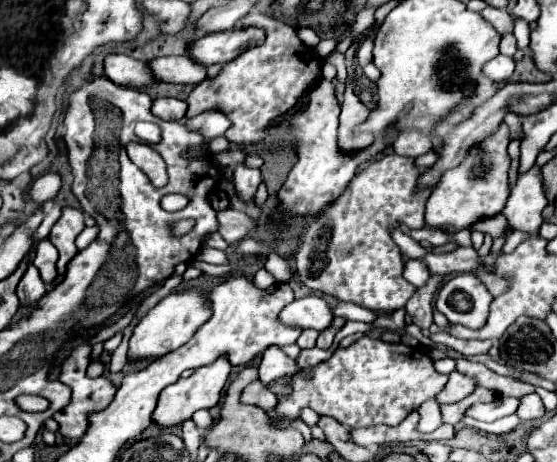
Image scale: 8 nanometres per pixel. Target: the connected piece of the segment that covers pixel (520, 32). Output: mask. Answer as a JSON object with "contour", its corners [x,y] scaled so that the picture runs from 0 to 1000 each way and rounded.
{"contour":[[[919,37],[923,41],[923,80],[930,84],[930,106],[941,106],[948,115],[948,76],[952,76],[952,58],[941,41],[934,37]]]}

